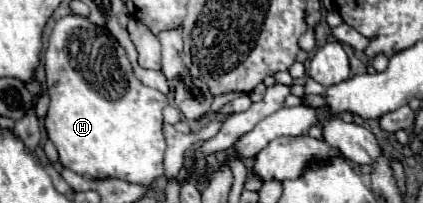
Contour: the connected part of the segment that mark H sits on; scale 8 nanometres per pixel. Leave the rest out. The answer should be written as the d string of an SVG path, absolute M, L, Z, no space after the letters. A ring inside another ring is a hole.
M61 17L49 37L49 47L45 53L45 73L47 93L51 97L45 117L45 129L59 151L59 163L63 167L79 173L89 181L115 177L137 185L151 185L163 175L163 155L167 147L161 111L167 105L167 97L157 89L145 87L133 75L123 47L117 47L115 37L111 37L107 29L93 25L87 17Z

